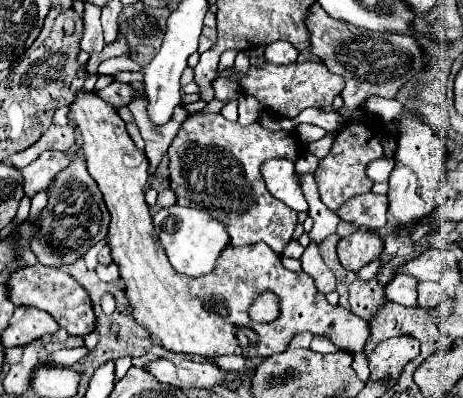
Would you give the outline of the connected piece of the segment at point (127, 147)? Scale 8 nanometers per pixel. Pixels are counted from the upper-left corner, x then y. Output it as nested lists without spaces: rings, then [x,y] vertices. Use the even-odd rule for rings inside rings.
[[[79,90],[75,94],[73,104],[69,106],[69,122],[79,130],[81,134],[81,152],[87,160],[87,170],[99,184],[99,190],[105,198],[107,210],[111,214],[109,224],[109,246],[113,248],[113,260],[119,264],[121,278],[127,284],[127,296],[135,308],[135,318],[139,324],[143,324],[159,344],[163,344],[167,350],[173,352],[185,352],[185,354],[199,354],[205,358],[213,356],[227,356],[227,354],[239,354],[245,358],[269,358],[273,354],[285,352],[291,338],[299,332],[313,332],[319,336],[329,338],[339,350],[357,354],[363,350],[363,344],[367,340],[367,322],[353,312],[337,306],[331,306],[325,296],[317,290],[313,278],[309,278],[305,272],[295,274],[287,270],[281,264],[281,256],[267,248],[267,244],[255,244],[255,246],[227,246],[215,264],[215,272],[205,276],[187,276],[179,274],[167,260],[165,250],[153,230],[153,218],[151,208],[145,202],[145,186],[149,182],[149,162],[143,150],[135,146],[131,136],[127,134],[125,122],[121,120],[117,108],[109,102],[105,102],[95,92]],[[263,292],[273,292],[279,300],[279,318],[273,322],[257,324],[249,316],[249,308],[255,302],[255,298]]]

